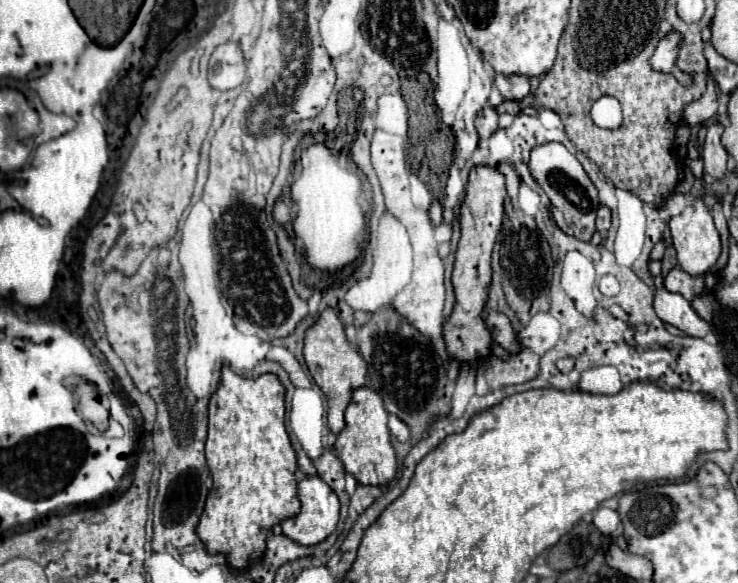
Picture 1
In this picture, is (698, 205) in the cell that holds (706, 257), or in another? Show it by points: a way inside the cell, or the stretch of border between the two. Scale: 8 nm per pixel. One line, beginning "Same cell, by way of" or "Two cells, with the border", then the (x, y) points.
Same cell, by way of (699, 236)

